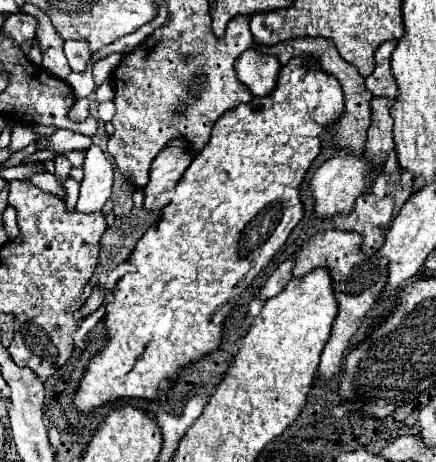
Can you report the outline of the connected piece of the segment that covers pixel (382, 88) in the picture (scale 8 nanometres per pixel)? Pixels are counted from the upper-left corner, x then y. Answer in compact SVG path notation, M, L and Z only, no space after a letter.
M387 41L383 43L377 51L375 51L375 71L365 79L367 83L367 91L371 91L375 97L387 97L387 99L395 99L397 97L397 83L391 75L391 51L395 49L395 41Z

